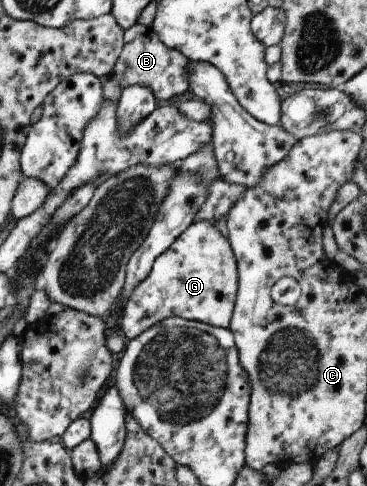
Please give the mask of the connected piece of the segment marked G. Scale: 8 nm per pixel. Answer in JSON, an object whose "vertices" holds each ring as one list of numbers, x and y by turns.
{"vertices":[[207,220,191,223,155,258,147,278,133,288,118,314,118,328,128,340,169,317,228,328,237,285,235,257,227,239]]}

